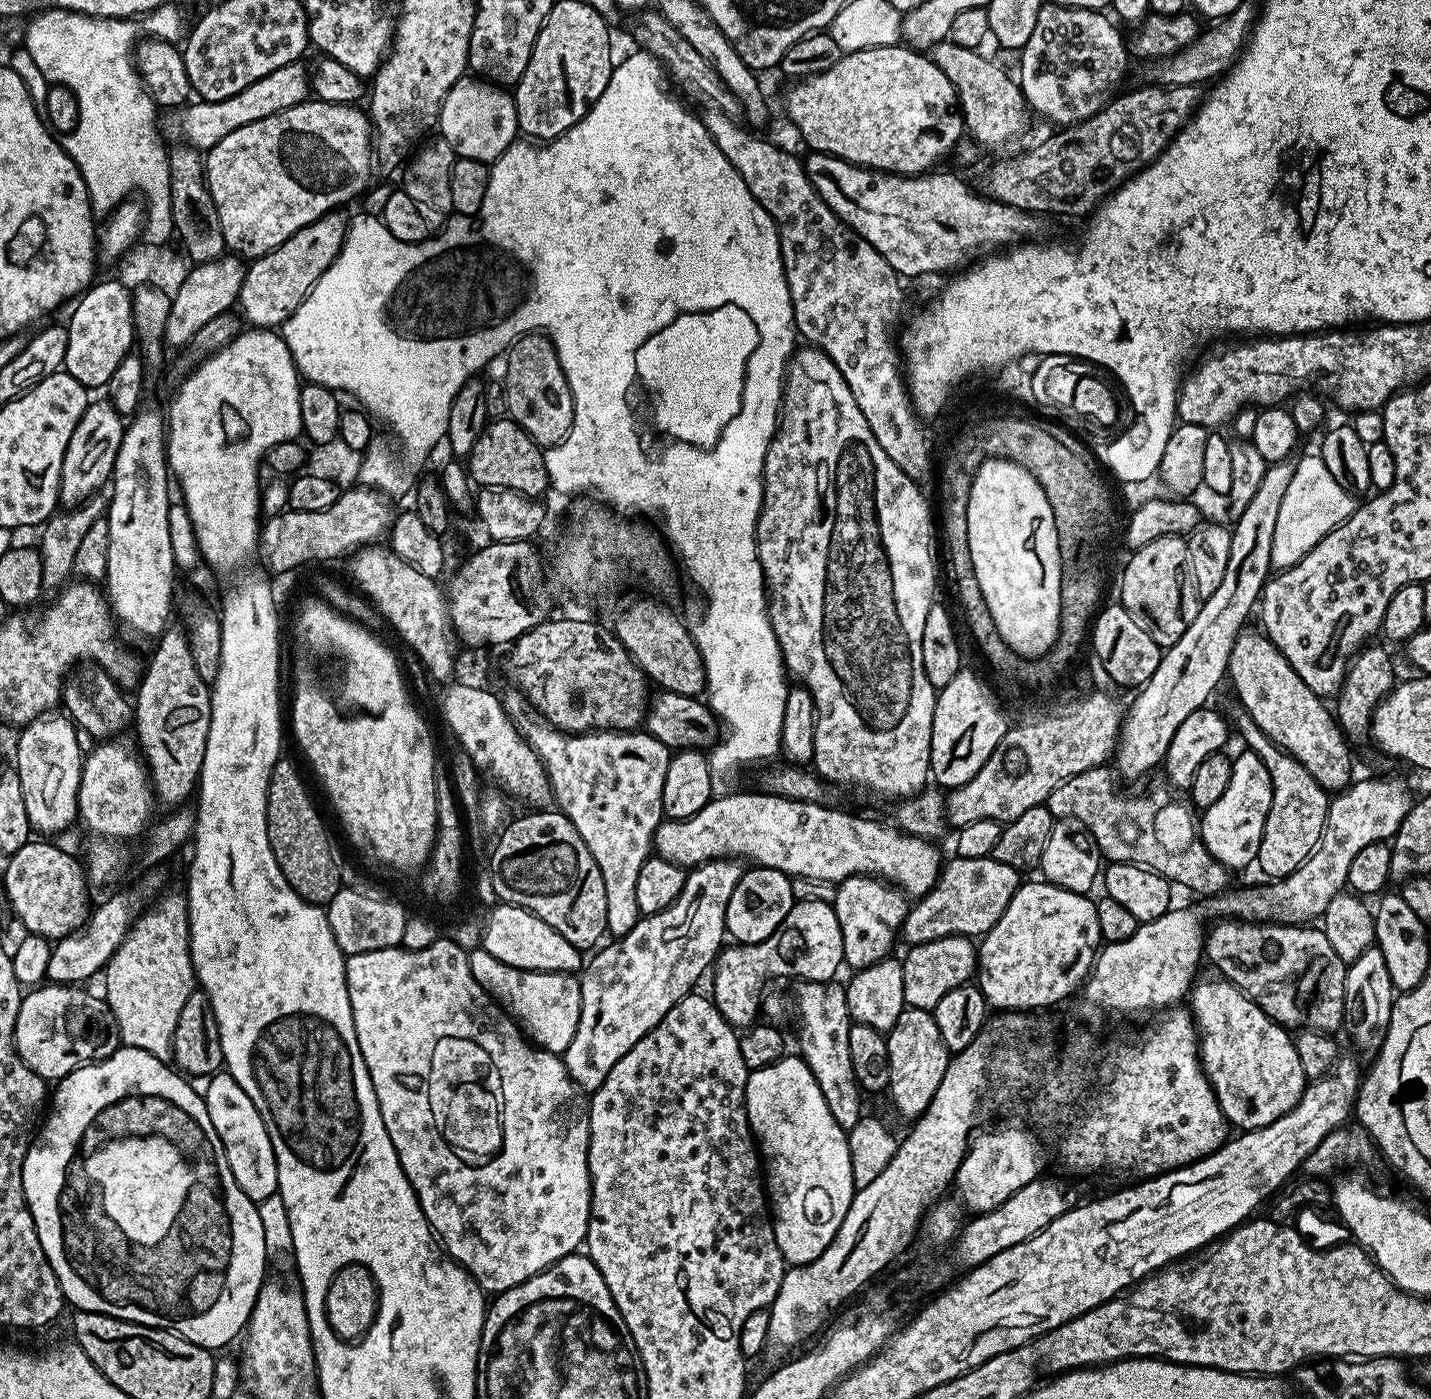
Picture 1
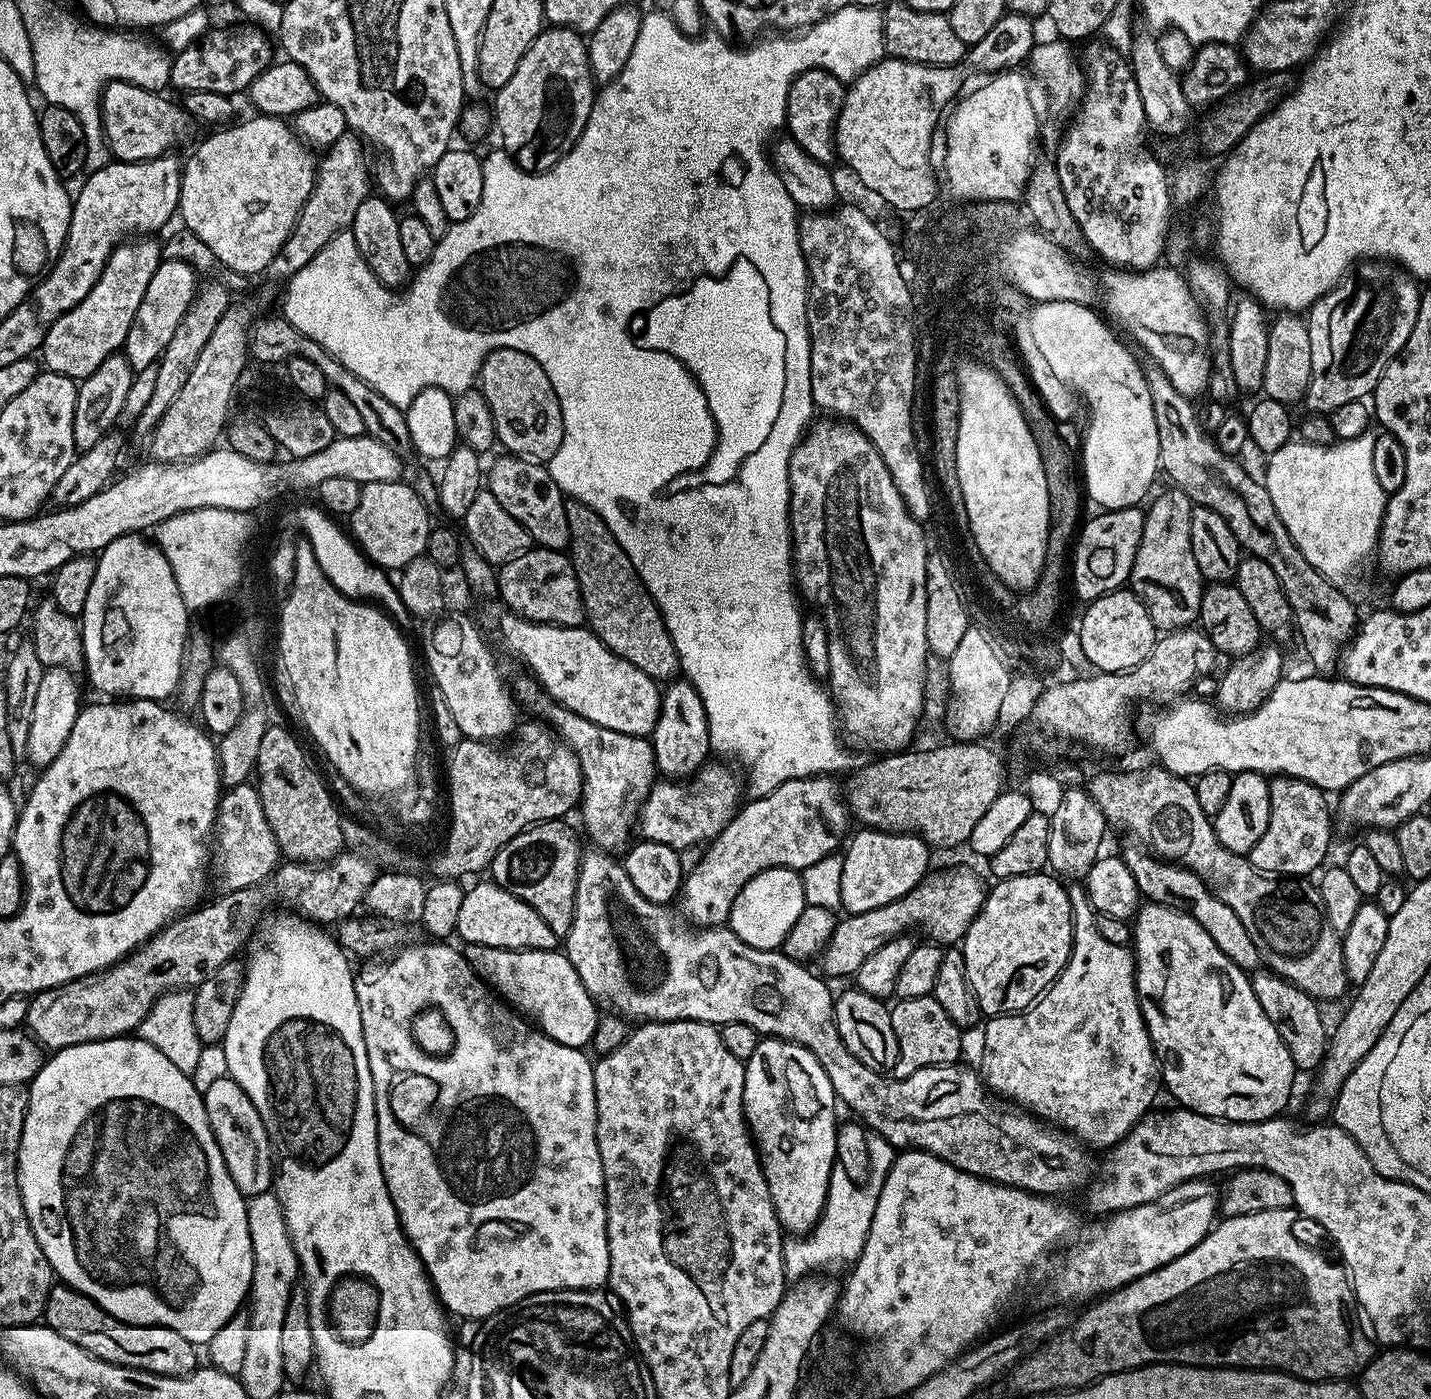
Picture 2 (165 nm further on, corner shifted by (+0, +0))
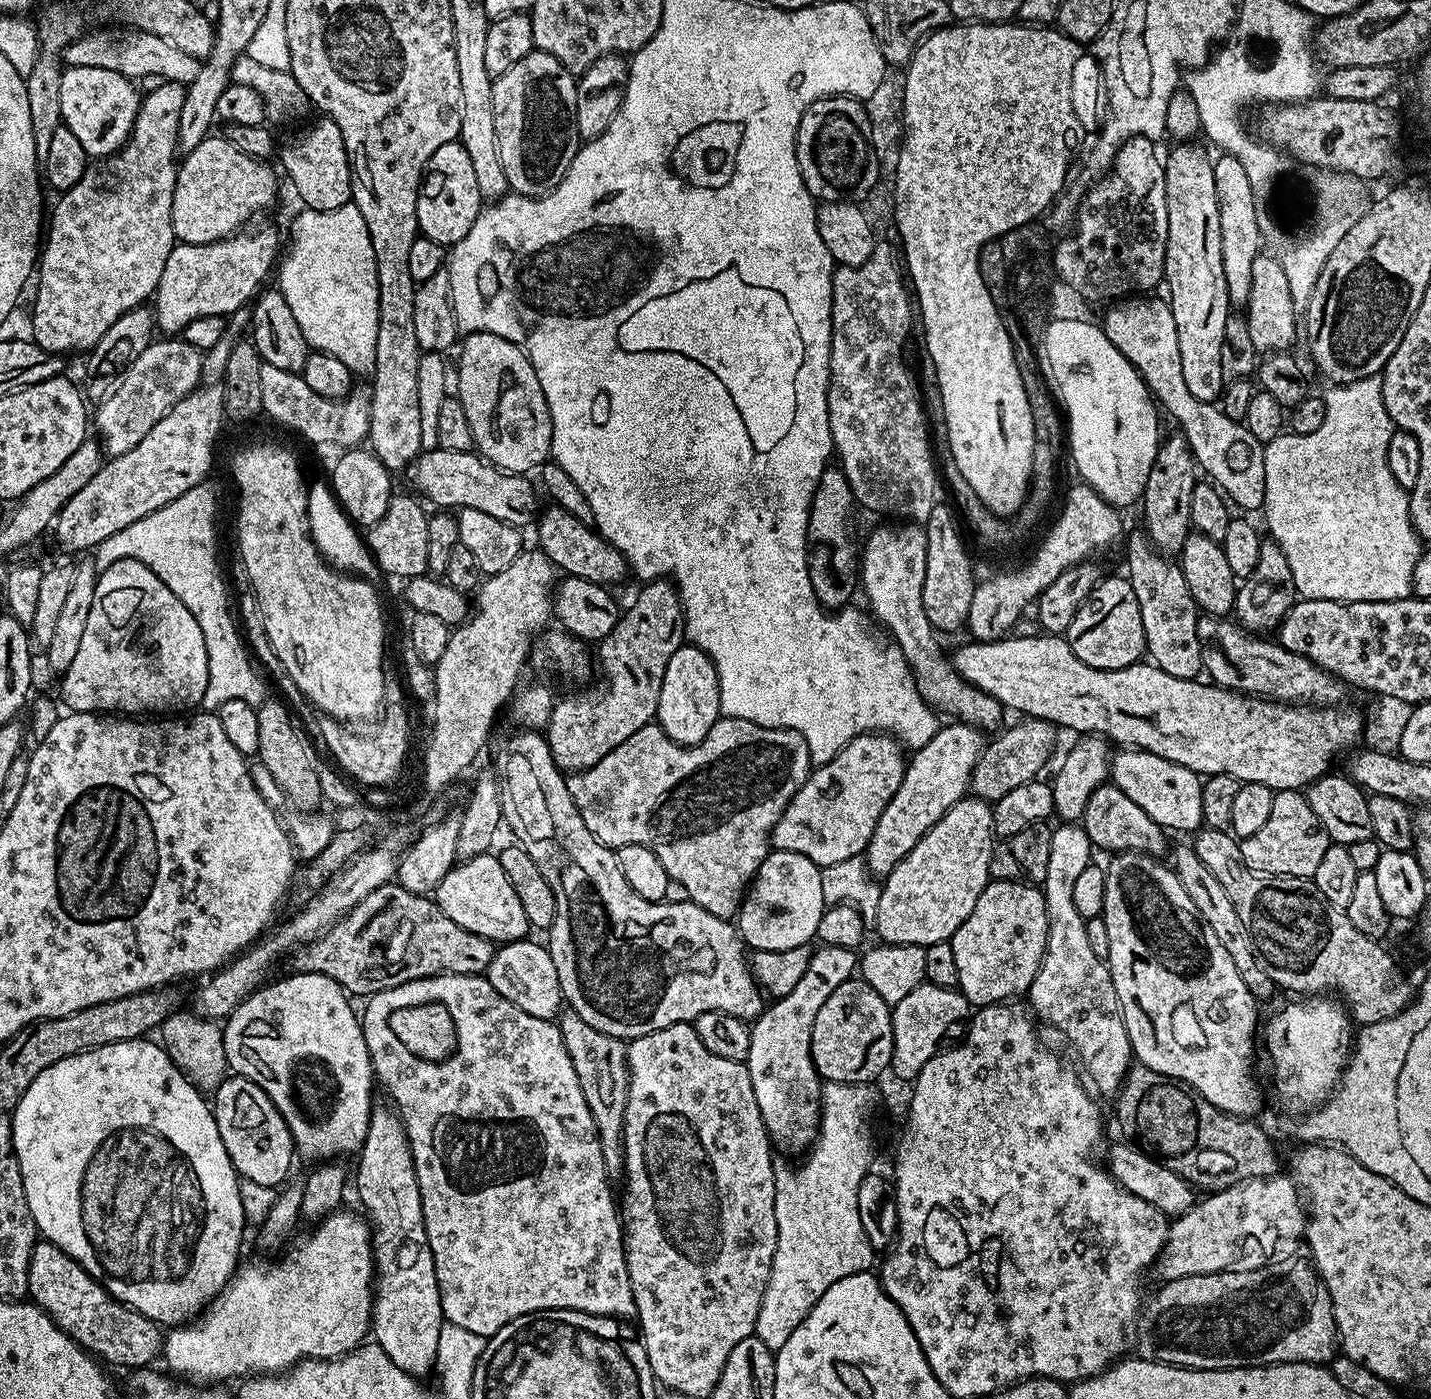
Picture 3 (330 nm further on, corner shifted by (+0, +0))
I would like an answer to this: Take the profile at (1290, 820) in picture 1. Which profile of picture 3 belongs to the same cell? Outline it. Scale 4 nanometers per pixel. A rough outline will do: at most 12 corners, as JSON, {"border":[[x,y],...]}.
{"border":[[1303,791],[1240,840],[1261,876],[1315,877],[1330,841]]}

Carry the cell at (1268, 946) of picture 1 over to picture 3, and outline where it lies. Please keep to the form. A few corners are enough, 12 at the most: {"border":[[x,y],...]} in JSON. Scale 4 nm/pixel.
{"border":[[1111,782],[1081,823],[1108,854],[1160,858],[1169,833]]}

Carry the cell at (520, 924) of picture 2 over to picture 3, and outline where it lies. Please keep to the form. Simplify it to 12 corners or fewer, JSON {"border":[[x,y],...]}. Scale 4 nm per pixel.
{"border":[[496,854],[457,863],[434,893],[446,918],[493,942],[530,925]]}

